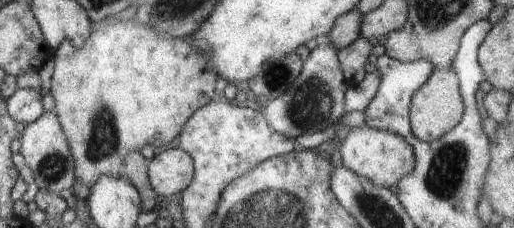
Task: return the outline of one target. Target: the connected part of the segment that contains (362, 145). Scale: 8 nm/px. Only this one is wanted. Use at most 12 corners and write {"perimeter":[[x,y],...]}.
{"perimeter":[[366,124],[345,132],[338,161],[389,189],[414,171],[412,147]]}

